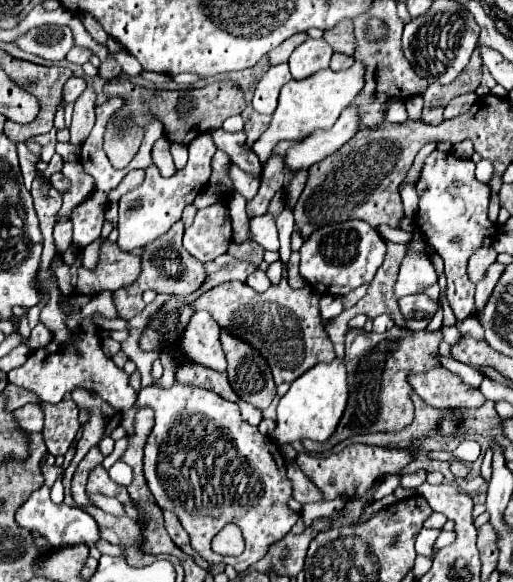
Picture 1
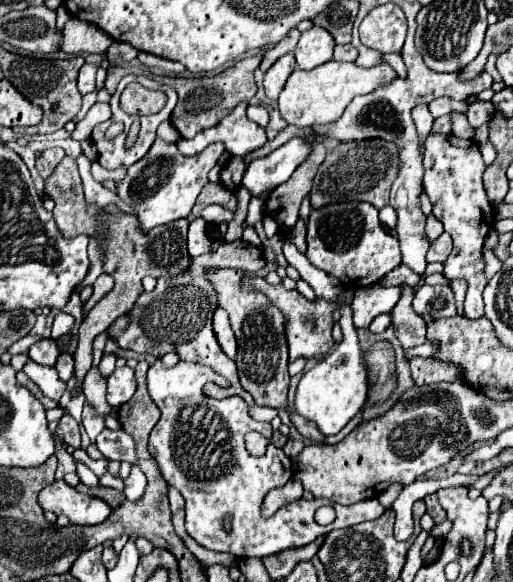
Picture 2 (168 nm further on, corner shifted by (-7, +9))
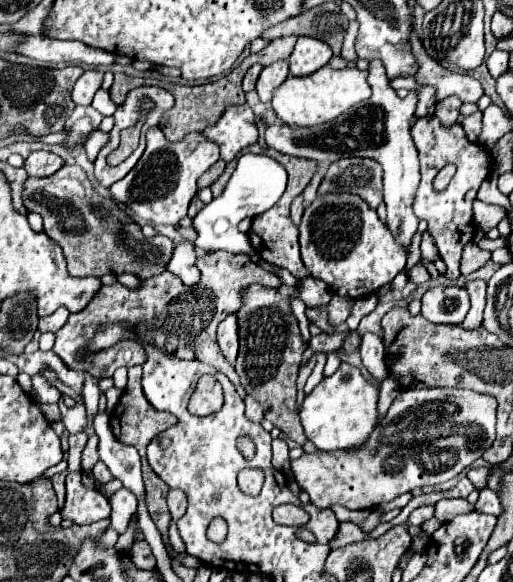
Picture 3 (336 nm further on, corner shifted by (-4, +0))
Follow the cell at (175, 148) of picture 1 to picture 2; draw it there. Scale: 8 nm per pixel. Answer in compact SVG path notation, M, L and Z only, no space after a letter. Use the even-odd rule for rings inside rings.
M248 102L238 104L234 112L230 112L220 124L214 128L208 128L204 132L198 132L194 138L178 140L178 148L184 156L196 156L204 146L222 140L226 144L226 150L232 156L244 156L260 146L266 144L266 132L262 126L254 124L246 116Z

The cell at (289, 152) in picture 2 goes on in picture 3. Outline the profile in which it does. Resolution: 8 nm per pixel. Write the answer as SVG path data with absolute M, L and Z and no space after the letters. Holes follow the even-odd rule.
M245 153L233 171L233 177L229 179L225 191L221 197L213 199L209 205L205 205L197 217L193 219L193 227L197 229L195 247L205 251L229 251L229 253L245 253L251 255L255 249L245 233L239 233L237 225L245 217L255 217L267 209L271 209L279 197L285 193L287 187L287 171L285 167L267 155L253 155Z

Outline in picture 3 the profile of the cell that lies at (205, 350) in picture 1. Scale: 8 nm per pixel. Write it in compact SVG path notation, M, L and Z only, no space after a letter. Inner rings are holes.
M233 315L225 317L225 319L219 323L217 343L219 343L219 347L221 347L223 357L225 357L229 363L235 363L235 359L237 359L237 349L239 349L239 341L237 341L237 319L235 319Z

